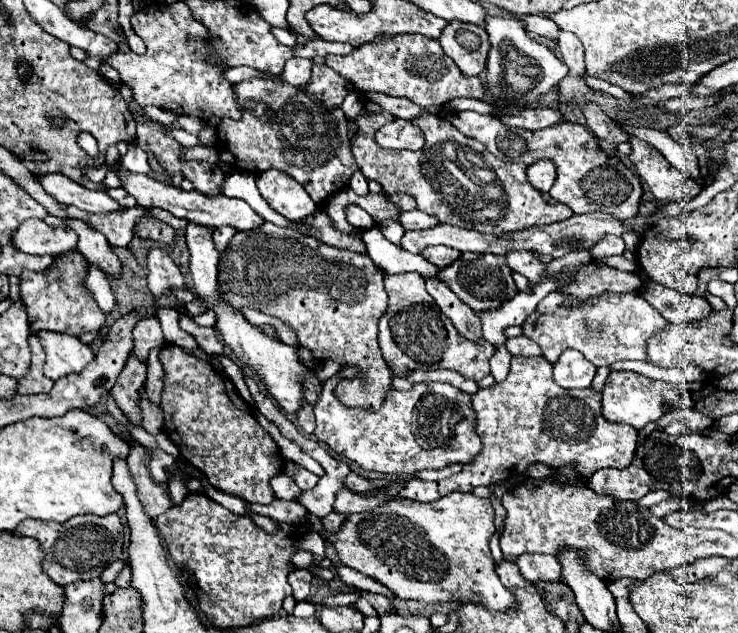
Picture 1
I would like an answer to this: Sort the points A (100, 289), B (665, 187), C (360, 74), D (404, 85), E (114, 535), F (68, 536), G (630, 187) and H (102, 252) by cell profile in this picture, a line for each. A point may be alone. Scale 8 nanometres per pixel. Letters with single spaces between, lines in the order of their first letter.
A
B
C D
E F
G
H

